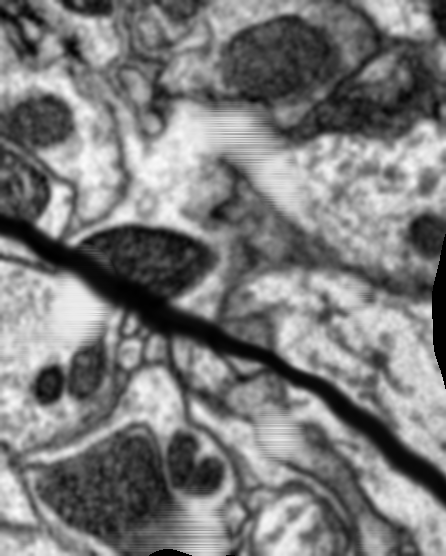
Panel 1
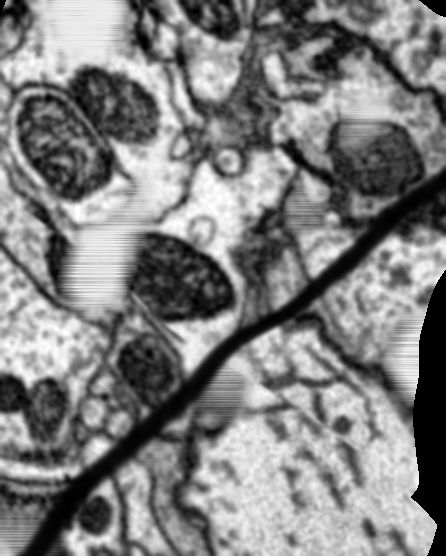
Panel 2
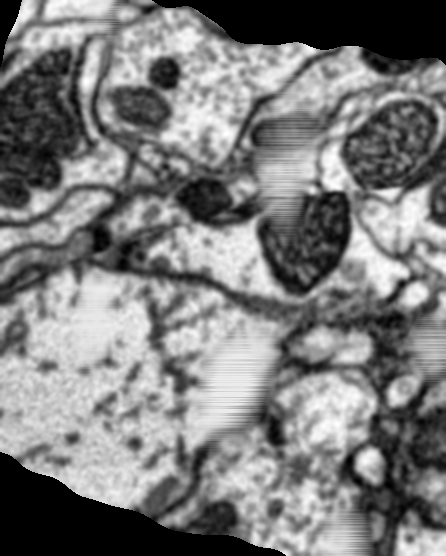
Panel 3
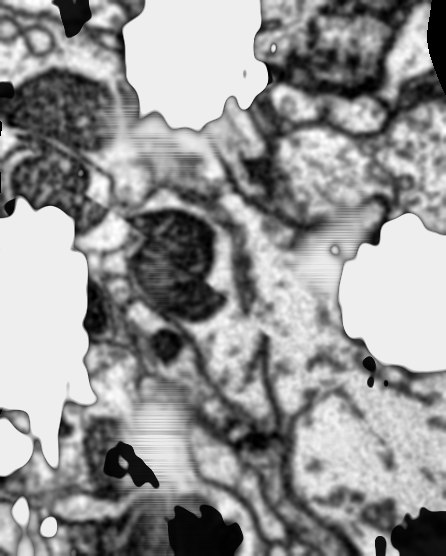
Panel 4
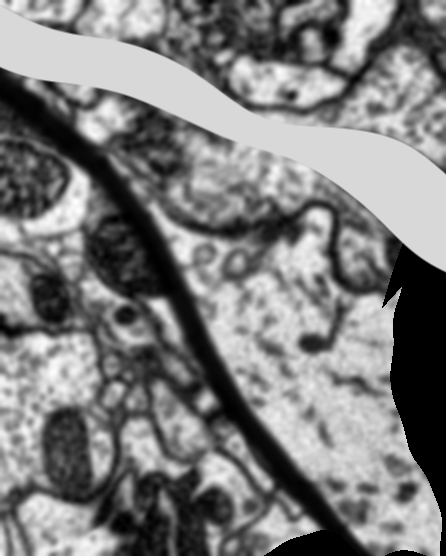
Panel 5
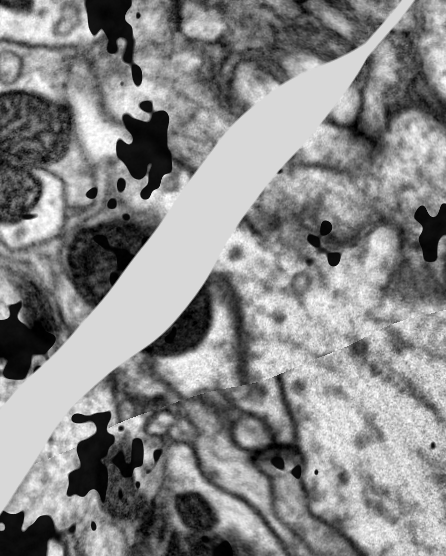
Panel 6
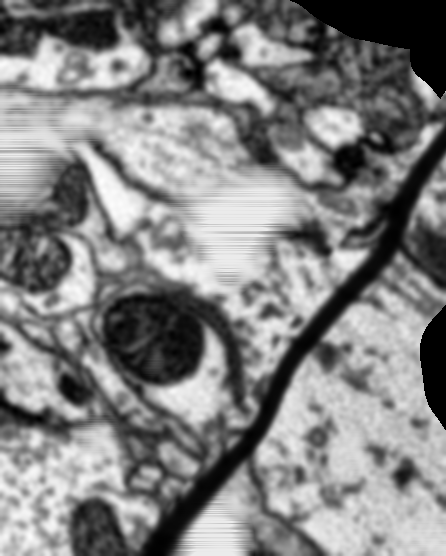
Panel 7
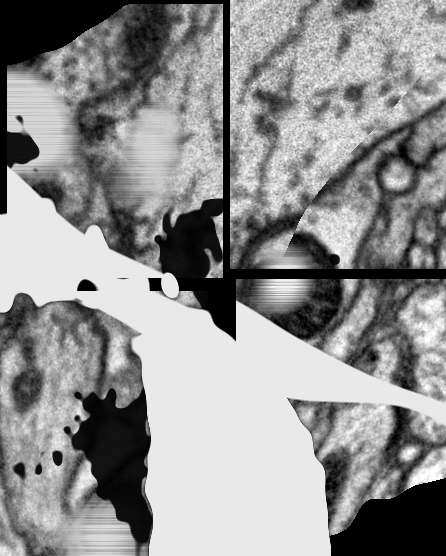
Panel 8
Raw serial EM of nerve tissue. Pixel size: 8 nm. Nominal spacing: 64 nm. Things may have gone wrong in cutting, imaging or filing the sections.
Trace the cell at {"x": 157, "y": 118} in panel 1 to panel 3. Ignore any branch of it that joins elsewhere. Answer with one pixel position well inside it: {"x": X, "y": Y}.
{"x": 409, "y": 296}

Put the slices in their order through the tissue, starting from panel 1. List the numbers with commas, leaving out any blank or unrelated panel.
1, 2, 3, 4, 5, 6, 7, 8

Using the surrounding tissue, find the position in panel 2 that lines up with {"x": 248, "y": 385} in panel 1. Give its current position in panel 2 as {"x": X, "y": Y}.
{"x": 166, "y": 445}

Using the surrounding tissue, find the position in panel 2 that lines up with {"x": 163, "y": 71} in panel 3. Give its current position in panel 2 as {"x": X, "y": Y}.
{"x": 4, "y": 392}

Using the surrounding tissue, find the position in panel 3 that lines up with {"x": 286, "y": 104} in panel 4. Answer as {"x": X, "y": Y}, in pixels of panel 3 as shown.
{"x": 408, "y": 391}

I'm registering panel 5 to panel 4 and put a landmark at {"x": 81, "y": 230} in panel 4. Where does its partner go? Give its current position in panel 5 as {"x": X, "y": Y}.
{"x": 36, "y": 211}

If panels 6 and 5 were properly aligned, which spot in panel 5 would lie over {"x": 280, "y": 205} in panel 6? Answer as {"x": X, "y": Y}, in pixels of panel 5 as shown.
{"x": 214, "y": 179}

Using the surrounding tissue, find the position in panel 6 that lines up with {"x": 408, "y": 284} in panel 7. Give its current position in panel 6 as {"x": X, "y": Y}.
{"x": 428, "y": 305}

